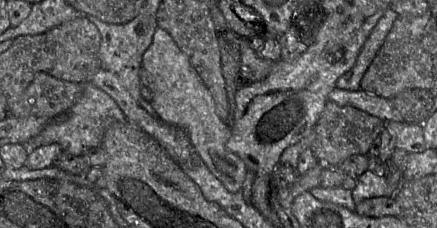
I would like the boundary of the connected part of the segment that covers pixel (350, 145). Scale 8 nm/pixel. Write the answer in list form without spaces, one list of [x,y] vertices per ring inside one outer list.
[[[327,101],[313,131],[312,150],[319,162],[325,166],[337,167],[351,155],[367,155],[374,139],[385,128],[385,122],[351,106]]]

